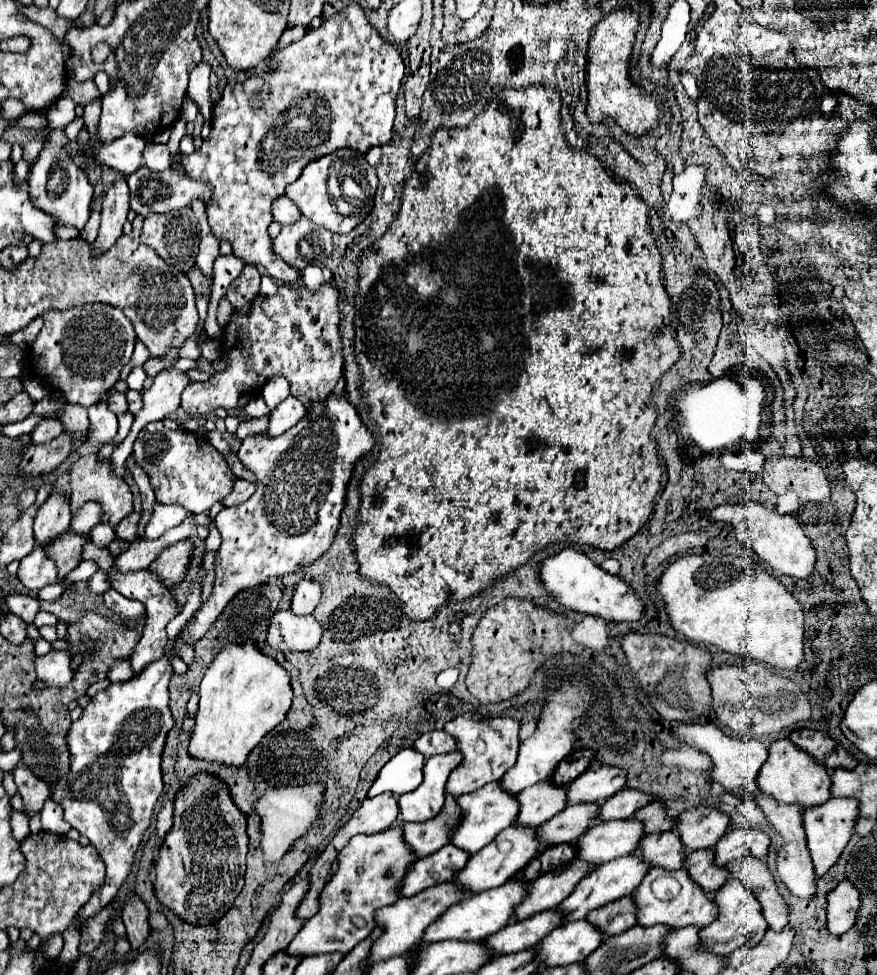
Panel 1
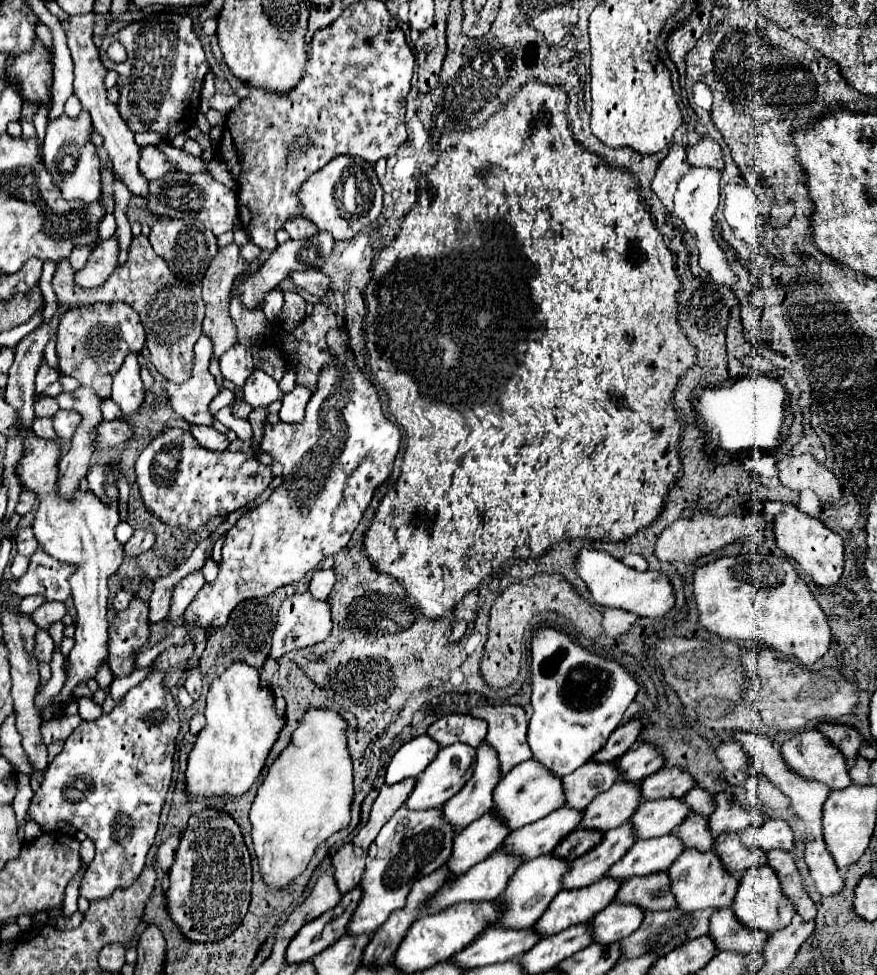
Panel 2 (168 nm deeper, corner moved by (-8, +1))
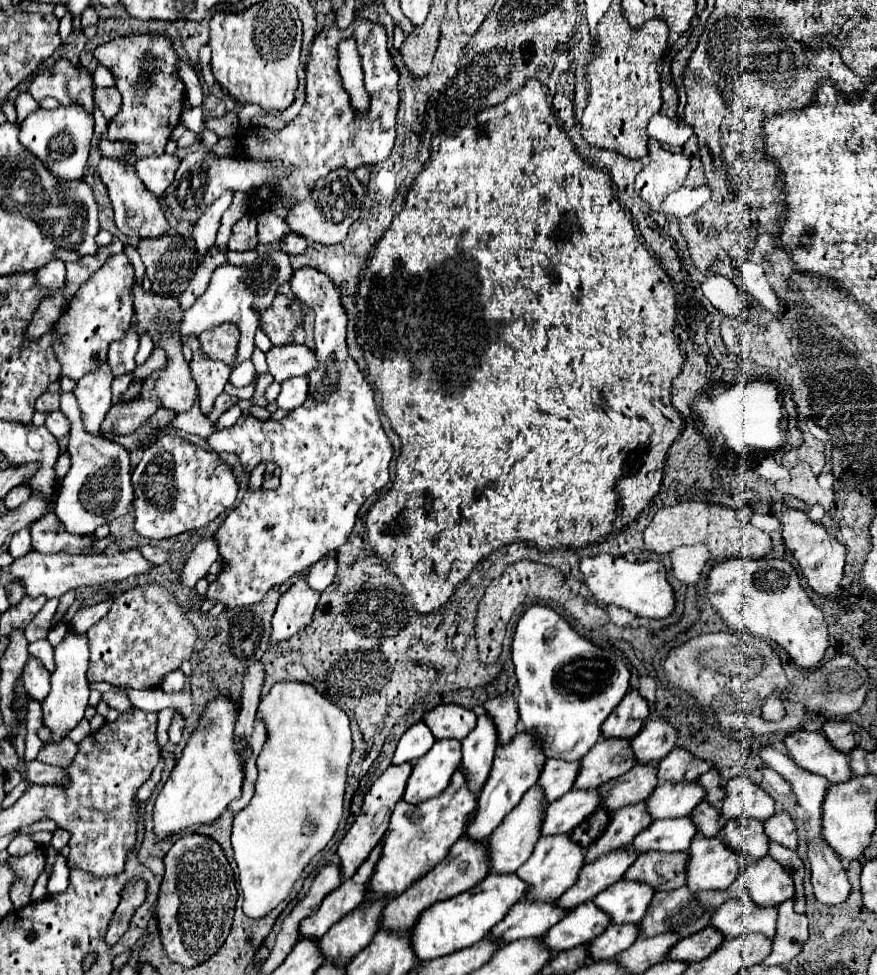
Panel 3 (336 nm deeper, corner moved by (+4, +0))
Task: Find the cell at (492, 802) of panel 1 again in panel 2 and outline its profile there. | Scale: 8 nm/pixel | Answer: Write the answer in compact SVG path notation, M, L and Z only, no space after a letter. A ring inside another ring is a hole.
M529 759L519 763L513 771L501 777L495 793L493 793L493 813L499 815L511 829L519 829L527 823L533 823L537 819L543 819L551 811L563 807L563 787L561 787L561 777L551 775L547 767L543 767L539 761Z

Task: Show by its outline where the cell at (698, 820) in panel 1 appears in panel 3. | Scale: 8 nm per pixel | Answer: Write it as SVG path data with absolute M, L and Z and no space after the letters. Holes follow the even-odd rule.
M745 776L729 780L723 786L723 790L725 790L725 798L719 810L723 820L747 816L765 822L775 814L775 800Z

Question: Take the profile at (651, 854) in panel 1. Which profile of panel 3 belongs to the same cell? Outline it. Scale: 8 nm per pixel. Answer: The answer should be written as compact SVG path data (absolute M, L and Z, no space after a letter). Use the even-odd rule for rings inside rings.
M699 802L699 804L695 806L695 810L691 812L689 818L691 818L693 824L697 826L697 832L701 832L701 834L707 836L707 838L717 836L719 830L721 830L721 826L717 824L717 820L721 818L721 816L719 816L719 810L713 808L713 806L707 804L707 802Z

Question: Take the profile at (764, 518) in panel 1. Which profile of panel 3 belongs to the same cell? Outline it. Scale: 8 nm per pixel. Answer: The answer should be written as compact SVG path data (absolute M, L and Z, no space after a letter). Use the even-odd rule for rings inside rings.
M787 508L781 514L781 526L783 526L783 542L787 550L793 554L793 558L799 562L799 568L807 580L807 586L823 596L831 596L837 592L841 578L843 578L843 564L845 564L845 548L825 532L825 528L817 522L811 522L805 512Z

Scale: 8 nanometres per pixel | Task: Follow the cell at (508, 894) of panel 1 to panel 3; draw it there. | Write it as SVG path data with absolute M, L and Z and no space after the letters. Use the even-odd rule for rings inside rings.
M541 836L529 860L515 874L529 884L529 892L523 896L523 900L555 902L555 898L559 898L567 888L571 888L581 868L583 868L583 850L577 844L571 844L567 836Z

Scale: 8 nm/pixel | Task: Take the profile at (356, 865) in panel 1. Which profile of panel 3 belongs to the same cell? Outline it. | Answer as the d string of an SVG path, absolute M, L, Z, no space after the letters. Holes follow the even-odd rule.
M455 772L447 792L443 796L425 800L423 804L407 804L399 802L391 814L391 822L387 832L381 838L381 856L375 864L375 872L367 886L367 896L363 904L393 900L401 896L415 880L423 878L435 864L439 864L449 848L459 840L459 832L463 832L463 824L467 824L467 816L475 812L477 796L467 792L467 784L463 784L463 774Z

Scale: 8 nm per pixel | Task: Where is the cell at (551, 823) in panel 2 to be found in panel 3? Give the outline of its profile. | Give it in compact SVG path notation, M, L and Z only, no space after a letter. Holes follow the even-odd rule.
M569 790L555 804L549 804L543 814L541 836L569 834L577 824L599 808L597 790Z

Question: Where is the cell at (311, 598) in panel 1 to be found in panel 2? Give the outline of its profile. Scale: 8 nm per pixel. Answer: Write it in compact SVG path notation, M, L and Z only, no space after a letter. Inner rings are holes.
M321 569L321 571L315 571L315 575L311 579L311 585L309 585L309 591L315 599L327 599L333 585L335 585L333 569Z

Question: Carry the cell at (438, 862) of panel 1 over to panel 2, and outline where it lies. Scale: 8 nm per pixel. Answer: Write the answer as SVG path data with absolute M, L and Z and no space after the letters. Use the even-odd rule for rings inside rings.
M491 813L483 815L483 819L477 819L475 823L471 823L471 827L467 827L467 831L461 831L455 837L453 855L447 861L447 867L457 877L463 875L463 871L491 855L509 833L511 831L507 831L507 827L499 823L499 819L491 819Z

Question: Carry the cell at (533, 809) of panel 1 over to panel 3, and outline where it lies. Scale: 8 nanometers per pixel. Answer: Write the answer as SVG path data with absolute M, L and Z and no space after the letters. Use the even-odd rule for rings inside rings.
M599 740L599 744L595 744L595 748L583 756L573 788L593 790L607 780L625 774L633 766L631 754L629 740ZM617 756L621 756L623 762L617 762Z

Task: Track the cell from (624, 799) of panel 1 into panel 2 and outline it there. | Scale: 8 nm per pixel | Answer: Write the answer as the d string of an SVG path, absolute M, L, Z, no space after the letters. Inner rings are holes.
M673 765L663 767L657 773L649 775L641 783L641 793L645 799L663 799L663 797L683 797L691 787L695 787L695 779L685 769Z

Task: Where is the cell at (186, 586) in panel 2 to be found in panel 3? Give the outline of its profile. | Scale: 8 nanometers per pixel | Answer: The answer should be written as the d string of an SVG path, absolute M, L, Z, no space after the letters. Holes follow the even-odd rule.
M207 538L207 540L201 540L189 560L185 562L183 566L183 574L179 576L179 582L183 588L195 588L195 584L207 574L207 570L211 568L211 564L219 558L217 554L217 548L215 548L215 538Z

